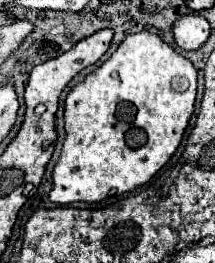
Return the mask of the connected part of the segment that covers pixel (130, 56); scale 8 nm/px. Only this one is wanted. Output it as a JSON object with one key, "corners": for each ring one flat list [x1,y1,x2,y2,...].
{"corners":[[141,31,127,35,119,49,97,71,87,75,85,81,75,85,65,99,67,137,59,163,53,169,53,189,49,193,49,199,59,205,97,203,107,199,111,189,121,195,147,183,177,151,195,111,195,93,197,69,187,57,179,55,155,33]]}

